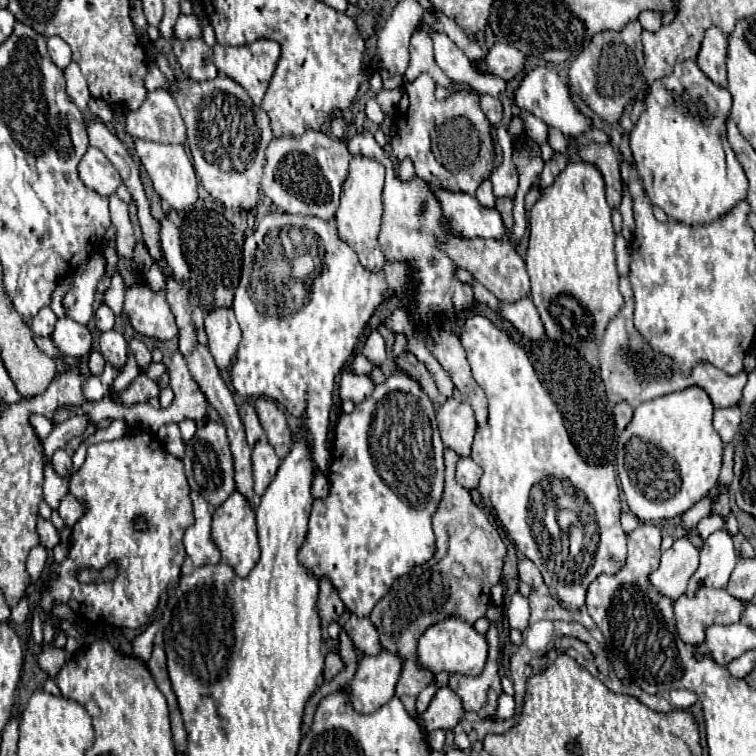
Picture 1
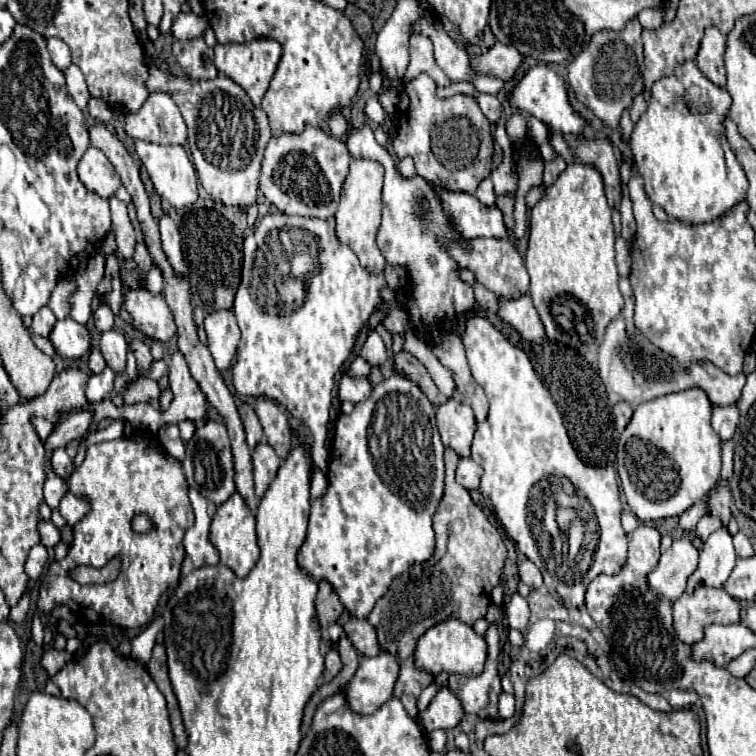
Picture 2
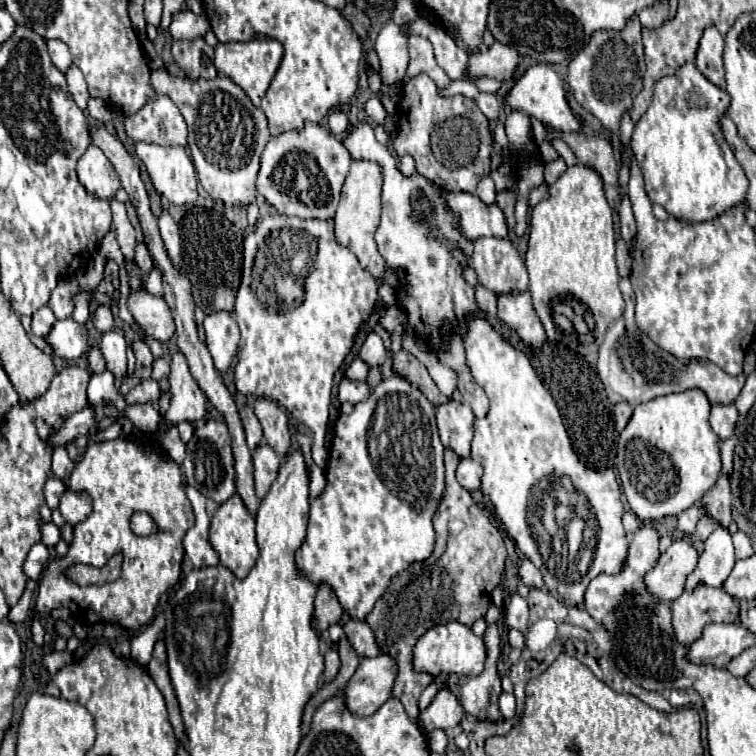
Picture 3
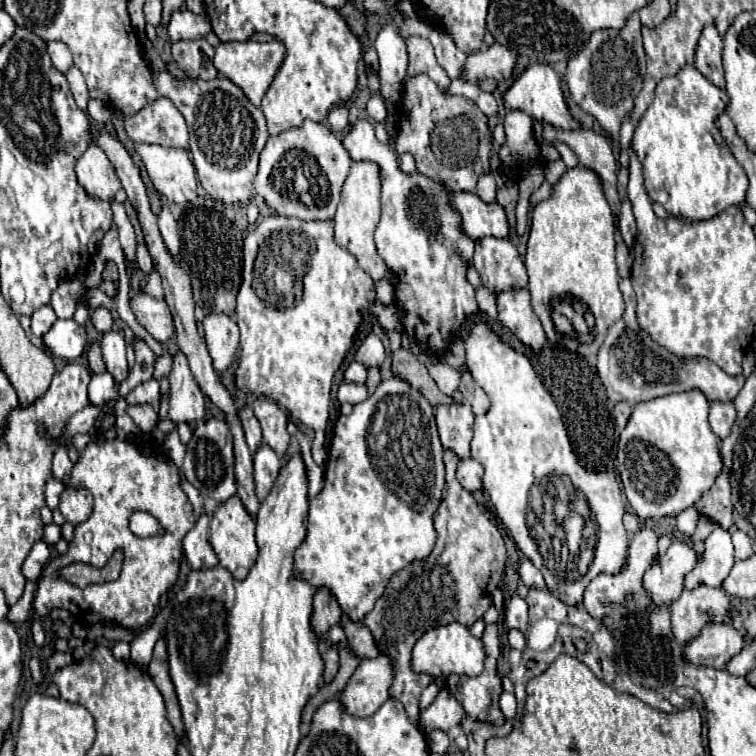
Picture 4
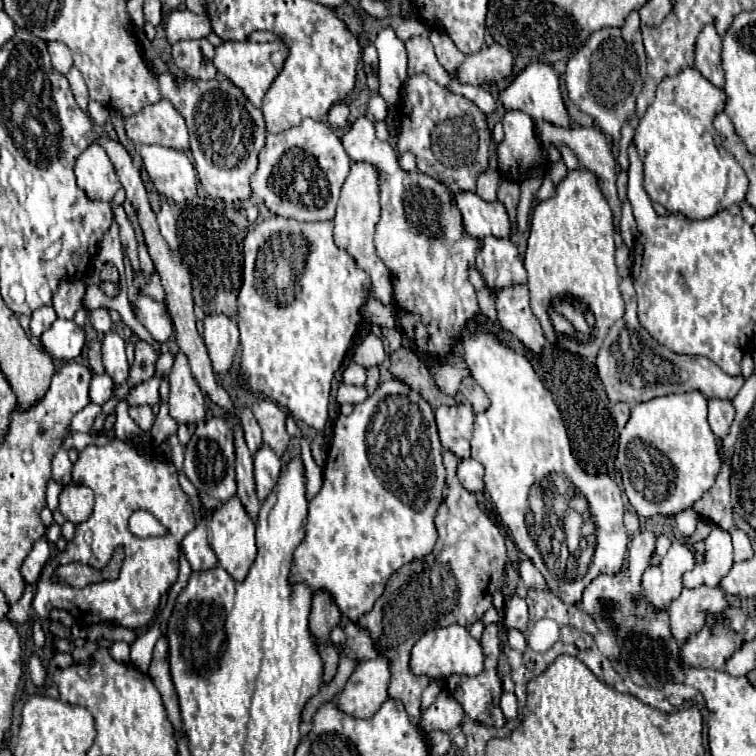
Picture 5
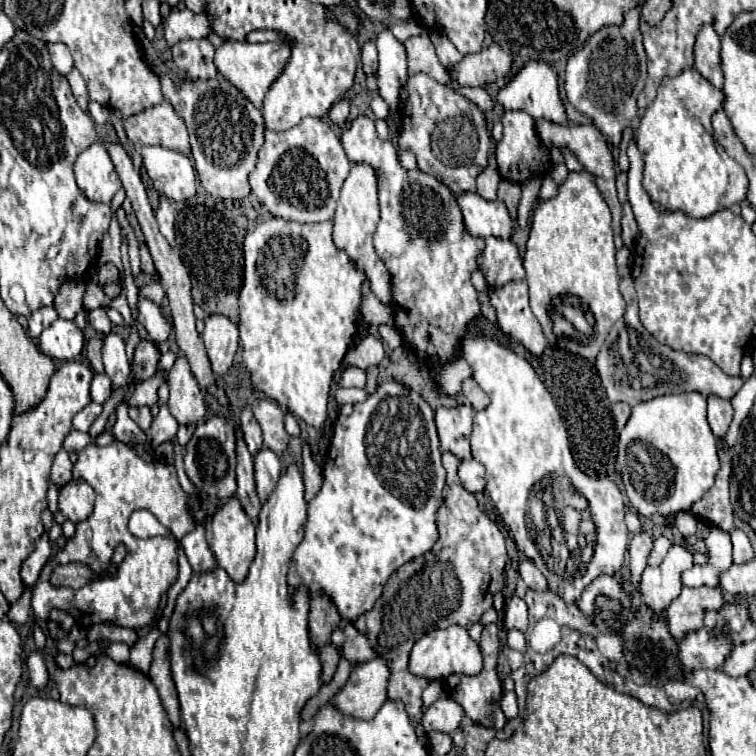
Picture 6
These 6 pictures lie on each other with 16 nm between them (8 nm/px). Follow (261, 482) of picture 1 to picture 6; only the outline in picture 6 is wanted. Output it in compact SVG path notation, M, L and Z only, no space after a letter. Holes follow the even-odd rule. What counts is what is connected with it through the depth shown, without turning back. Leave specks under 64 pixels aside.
M262 448L254 456L254 472L256 472L256 492L260 502L264 504L280 480L282 462L270 448Z

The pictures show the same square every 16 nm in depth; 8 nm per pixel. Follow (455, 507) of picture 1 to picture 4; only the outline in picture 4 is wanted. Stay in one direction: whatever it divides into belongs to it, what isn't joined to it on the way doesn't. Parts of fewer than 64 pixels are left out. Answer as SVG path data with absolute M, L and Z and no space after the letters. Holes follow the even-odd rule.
M444 452L446 490L434 516L438 540L432 554L418 562L418 572L416 564L412 564L408 570L404 568L394 574L386 586L386 592L380 596L380 600L376 600L372 612L360 620L360 624L370 628L380 654L392 660L394 680L390 686L390 696L404 704L412 722L420 722L420 694L432 682L430 676L414 674L410 668L416 640L426 630L448 626L452 622L470 628L492 606L492 592L502 586L504 578L504 538L490 518L478 508L474 496L456 480L458 462L460 458L454 452Z

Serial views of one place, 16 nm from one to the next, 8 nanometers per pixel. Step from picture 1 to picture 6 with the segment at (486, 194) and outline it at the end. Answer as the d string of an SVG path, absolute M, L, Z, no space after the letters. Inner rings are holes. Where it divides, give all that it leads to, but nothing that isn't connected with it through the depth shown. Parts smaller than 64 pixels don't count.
M486 166L480 174L478 174L478 194L484 196L486 200L494 200L496 198L496 190L498 190L498 184L500 184L500 174L496 168L492 166Z

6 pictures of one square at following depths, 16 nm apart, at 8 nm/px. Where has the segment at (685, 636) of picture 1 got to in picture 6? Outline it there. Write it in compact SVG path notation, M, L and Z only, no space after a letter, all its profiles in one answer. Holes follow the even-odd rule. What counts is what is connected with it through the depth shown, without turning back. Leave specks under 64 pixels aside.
M682 586L680 596L674 598L664 610L670 634L684 636L684 632L702 628L704 608L720 608L720 604L724 604L724 596L718 588Z

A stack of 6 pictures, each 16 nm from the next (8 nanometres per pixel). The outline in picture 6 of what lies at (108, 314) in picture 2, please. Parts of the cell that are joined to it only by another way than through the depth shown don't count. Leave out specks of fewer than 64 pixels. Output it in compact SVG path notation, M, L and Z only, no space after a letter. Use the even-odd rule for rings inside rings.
M102 308L88 310L88 322L98 334L108 334L110 328L112 328L112 324L110 324L110 320L108 320L108 316L106 316L106 312Z

